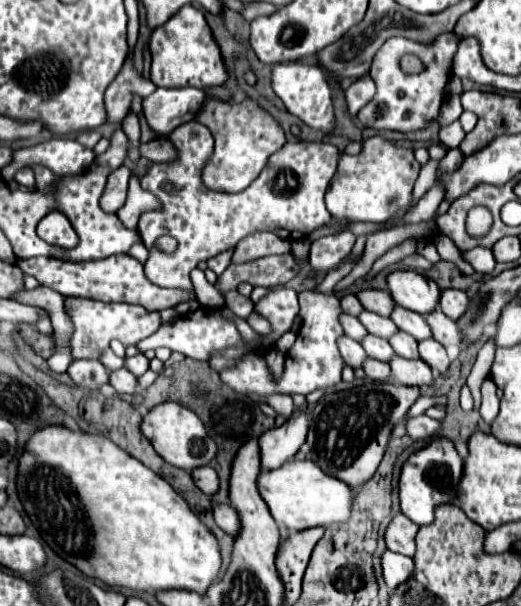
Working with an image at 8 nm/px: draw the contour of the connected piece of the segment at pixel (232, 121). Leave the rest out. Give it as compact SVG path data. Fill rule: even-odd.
M249 97L243 99L241 103L221 103L215 99L207 99L203 101L199 113L195 115L195 121L209 127L215 139L213 155L209 157L209 161L203 165L201 171L201 181L211 191L225 193L243 191L261 173L267 159L275 151L279 151L287 141L281 125L273 119L273 115Z

